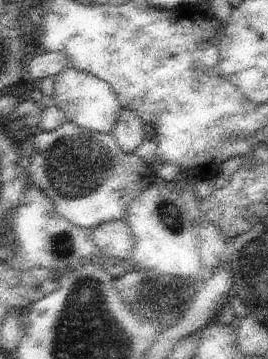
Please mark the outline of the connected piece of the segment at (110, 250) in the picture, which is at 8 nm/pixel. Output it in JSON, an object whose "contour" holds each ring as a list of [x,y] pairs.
{"contour":[[[125,219],[98,225],[93,232],[95,245],[105,257],[132,259],[135,240]]]}

